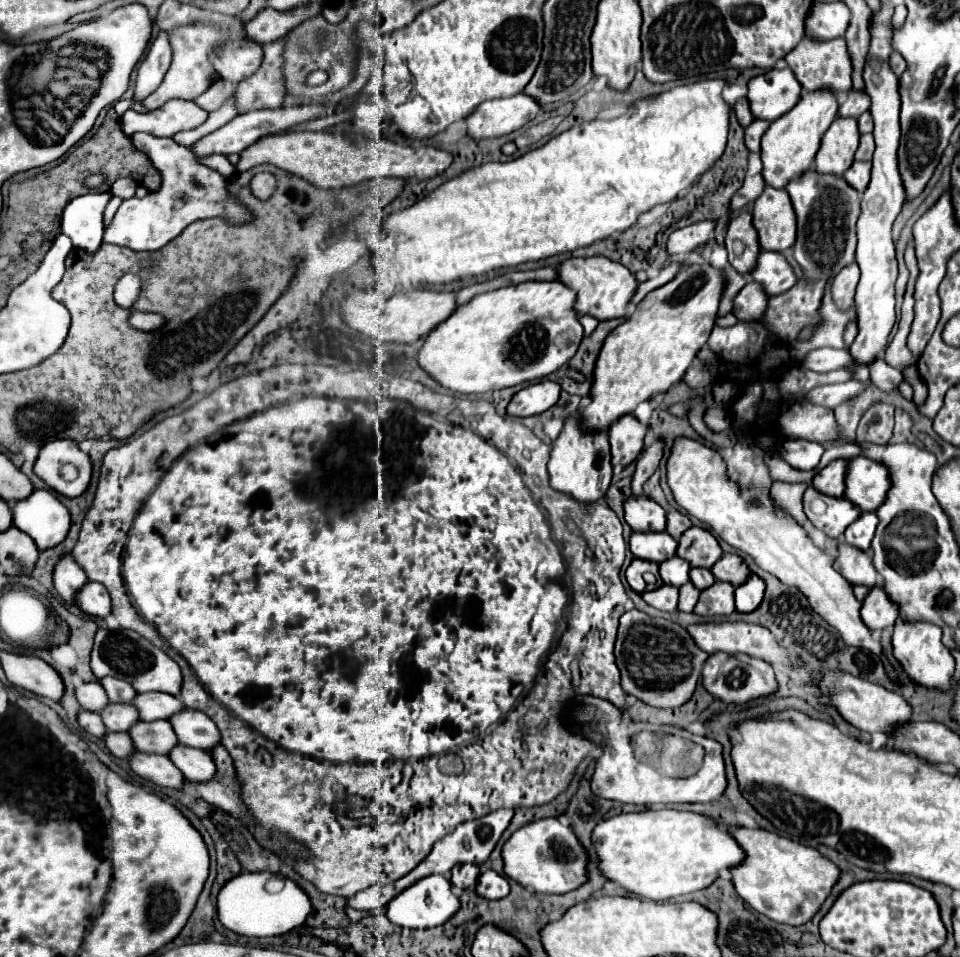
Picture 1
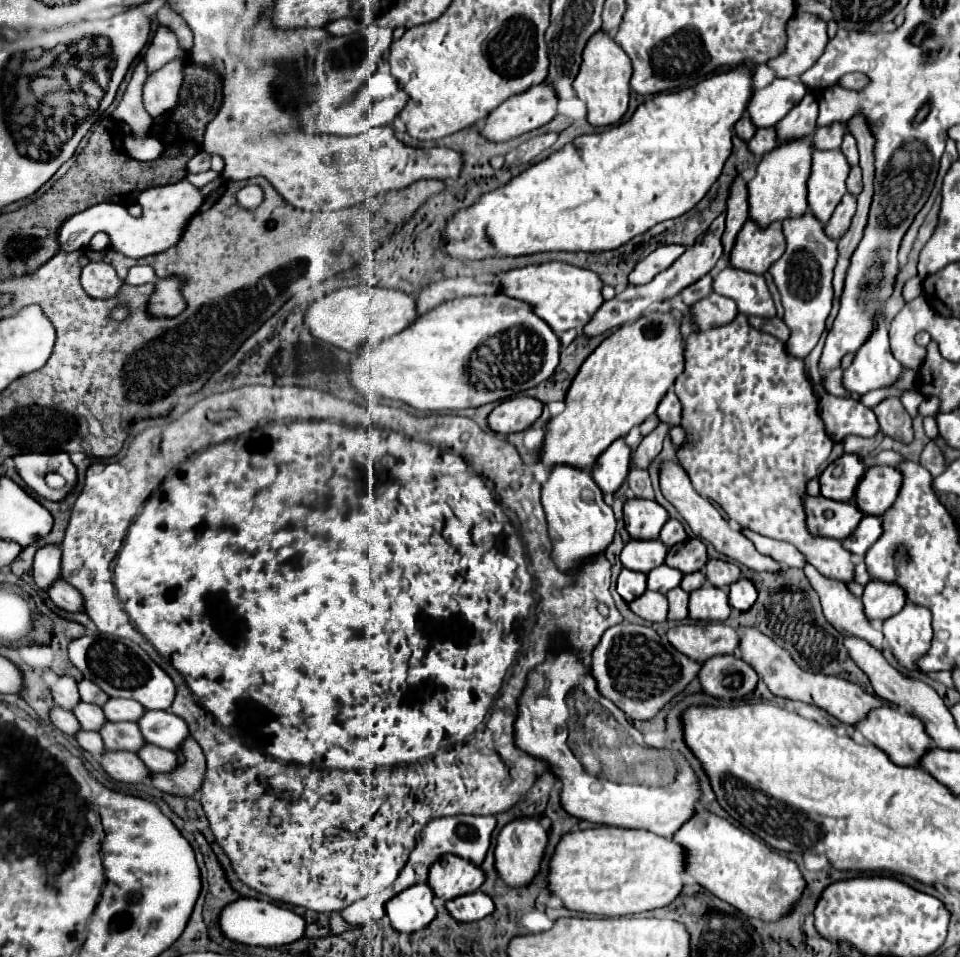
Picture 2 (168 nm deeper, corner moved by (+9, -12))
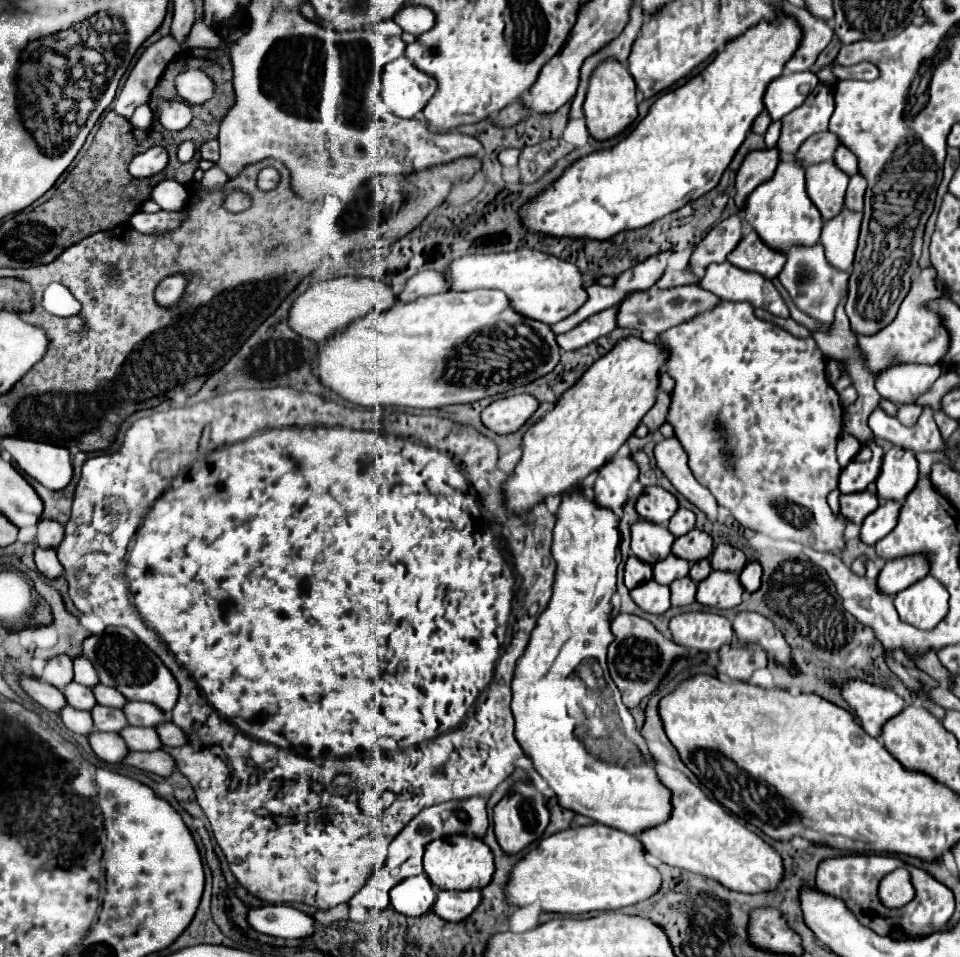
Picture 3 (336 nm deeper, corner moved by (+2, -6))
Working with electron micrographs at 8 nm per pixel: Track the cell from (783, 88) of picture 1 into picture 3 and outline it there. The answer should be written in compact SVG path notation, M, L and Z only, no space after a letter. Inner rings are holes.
M812 72L784 74L776 78L764 96L764 106L772 120L780 120L794 108L798 108L806 96L816 88L818 78Z

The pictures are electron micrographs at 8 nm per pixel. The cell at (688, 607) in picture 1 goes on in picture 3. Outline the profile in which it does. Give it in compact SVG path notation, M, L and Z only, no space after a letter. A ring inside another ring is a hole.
M688 576L674 580L670 584L670 592L672 592L672 606L690 606L696 598L696 582L692 582Z

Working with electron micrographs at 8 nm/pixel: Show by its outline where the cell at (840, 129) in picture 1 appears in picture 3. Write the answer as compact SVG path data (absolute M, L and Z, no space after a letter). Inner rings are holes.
M834 160L822 164L810 164L806 168L806 190L814 206L820 210L822 218L834 218L842 206L850 176L842 172Z

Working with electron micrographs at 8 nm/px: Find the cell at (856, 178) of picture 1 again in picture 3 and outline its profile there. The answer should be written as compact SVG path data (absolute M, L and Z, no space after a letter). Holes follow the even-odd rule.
M844 208L844 212L824 222L820 244L824 246L826 258L832 266L846 272L852 270L860 224L862 212L850 212L850 208Z

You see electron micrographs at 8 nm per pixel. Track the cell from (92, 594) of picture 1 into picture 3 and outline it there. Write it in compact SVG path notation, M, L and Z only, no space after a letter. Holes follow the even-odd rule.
M36 548L34 552L34 560L36 560L36 566L38 570L46 576L46 578L60 578L64 568L62 564L58 564L58 558L56 558L56 550L52 548Z

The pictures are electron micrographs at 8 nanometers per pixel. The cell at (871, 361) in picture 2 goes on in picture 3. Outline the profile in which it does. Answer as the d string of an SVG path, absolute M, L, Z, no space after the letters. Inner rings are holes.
M892 364L874 378L882 398L894 404L910 404L942 374L940 364Z

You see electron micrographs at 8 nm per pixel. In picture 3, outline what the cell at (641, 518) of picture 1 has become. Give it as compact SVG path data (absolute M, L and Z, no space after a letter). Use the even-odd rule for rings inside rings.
M660 486L644 488L638 502L636 512L642 520L654 520L654 524L668 524L668 520L678 510L676 498Z

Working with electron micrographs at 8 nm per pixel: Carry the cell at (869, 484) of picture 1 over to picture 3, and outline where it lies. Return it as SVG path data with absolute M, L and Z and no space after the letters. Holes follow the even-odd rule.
M890 448L882 460L882 472L876 480L876 494L882 500L902 502L918 482L918 462L914 452Z

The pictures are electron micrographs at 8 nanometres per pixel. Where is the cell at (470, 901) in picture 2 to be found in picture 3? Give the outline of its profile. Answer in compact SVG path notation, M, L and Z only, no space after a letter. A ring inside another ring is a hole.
M480 890L466 892L440 892L434 904L434 912L444 920L464 920L482 904Z

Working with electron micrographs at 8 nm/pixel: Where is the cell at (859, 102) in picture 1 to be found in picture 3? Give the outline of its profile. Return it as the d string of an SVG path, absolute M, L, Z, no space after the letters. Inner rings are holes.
M818 132L814 136L810 136L802 146L800 150L794 154L798 156L798 160L804 164L804 166L810 166L814 162L824 162L824 160L832 160L834 158L834 152L836 148L840 146L840 140L834 132Z

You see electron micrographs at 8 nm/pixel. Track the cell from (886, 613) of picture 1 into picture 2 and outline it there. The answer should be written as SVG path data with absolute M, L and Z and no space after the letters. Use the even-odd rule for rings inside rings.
M871 580L863 592L865 614L869 620L885 620L905 606L905 590L899 584Z

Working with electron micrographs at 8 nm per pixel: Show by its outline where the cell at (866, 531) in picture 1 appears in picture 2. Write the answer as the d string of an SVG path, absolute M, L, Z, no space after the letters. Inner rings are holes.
M865 516L861 520L861 524L857 526L857 530L847 538L843 540L843 548L857 554L857 556L863 556L871 544L877 542L877 538L883 534L883 528L881 528L881 518L875 518L875 516Z

